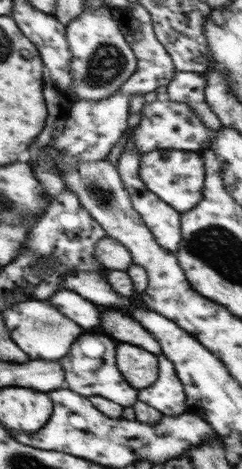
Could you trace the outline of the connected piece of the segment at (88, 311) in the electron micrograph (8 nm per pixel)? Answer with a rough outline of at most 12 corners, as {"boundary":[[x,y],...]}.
{"boundary":[[63,288],[48,300],[83,329],[101,325],[101,311]]}

